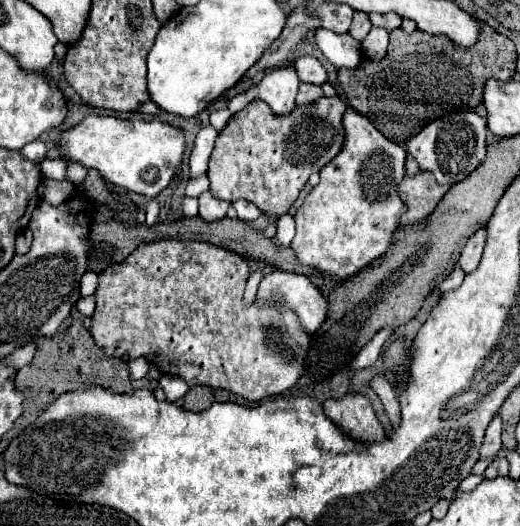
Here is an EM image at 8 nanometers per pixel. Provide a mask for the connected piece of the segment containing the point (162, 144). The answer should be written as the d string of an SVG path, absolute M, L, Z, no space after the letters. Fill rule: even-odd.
M89 114L75 128L63 132L59 142L59 150L65 156L81 162L87 168L99 170L105 180L147 198L157 196L181 172L185 146L185 132L167 122L121 120L95 114Z

